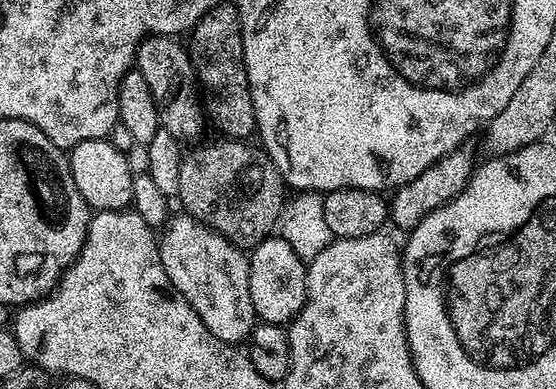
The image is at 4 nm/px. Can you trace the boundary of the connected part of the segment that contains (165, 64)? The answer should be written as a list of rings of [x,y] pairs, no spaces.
[[[147,35],[138,47],[136,70],[144,74],[144,82],[148,82],[152,98],[160,102],[161,127],[168,129],[176,139],[183,142],[197,141],[197,136],[208,128],[208,116],[200,99],[200,85],[194,74],[190,53],[178,43],[173,36]]]

